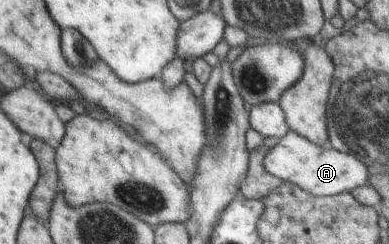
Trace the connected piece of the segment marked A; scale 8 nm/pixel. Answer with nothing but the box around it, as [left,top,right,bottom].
[264,130,373,197]

